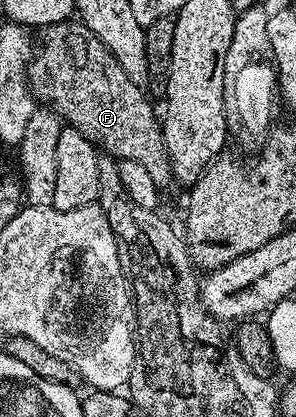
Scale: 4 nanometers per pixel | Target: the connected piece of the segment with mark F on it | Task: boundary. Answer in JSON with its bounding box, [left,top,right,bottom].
[27,20,172,188]

